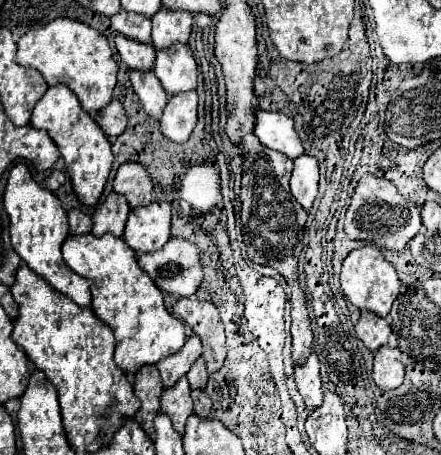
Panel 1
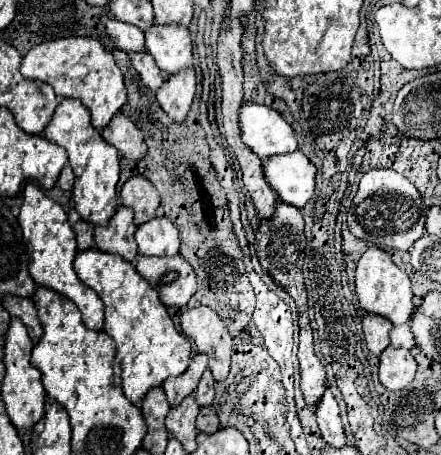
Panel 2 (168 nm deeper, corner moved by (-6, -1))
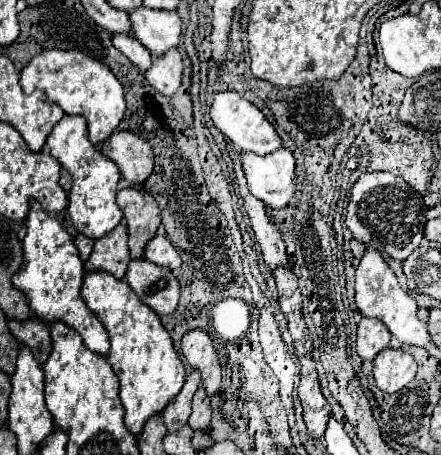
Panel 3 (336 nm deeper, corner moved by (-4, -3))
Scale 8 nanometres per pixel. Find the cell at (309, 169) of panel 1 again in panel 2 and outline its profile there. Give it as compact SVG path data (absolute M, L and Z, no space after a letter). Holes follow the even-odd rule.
M302 153L274 155L262 163L270 187L284 203L304 207L316 191L316 165Z

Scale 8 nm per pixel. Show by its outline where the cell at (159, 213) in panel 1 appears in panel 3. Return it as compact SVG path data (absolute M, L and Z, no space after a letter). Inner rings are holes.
M156 235L144 251L144 259L160 265L160 267L168 267L172 271L176 271L182 265L182 259L178 255L178 251L172 247L172 243L166 239L166 235Z

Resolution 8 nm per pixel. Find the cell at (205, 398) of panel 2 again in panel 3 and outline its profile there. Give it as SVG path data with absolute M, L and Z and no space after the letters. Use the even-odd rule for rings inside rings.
M202 385L198 387L196 395L194 395L194 401L192 401L192 415L188 419L188 425L196 431L196 429L202 429L206 431L208 429L208 423L210 423L210 415L212 415L212 409L210 409L210 397L206 395L206 391L202 389Z

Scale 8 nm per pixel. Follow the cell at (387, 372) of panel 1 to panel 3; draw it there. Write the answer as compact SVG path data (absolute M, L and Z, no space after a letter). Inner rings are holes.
M384 349L374 359L376 387L384 393L396 393L416 375L416 361L402 349Z

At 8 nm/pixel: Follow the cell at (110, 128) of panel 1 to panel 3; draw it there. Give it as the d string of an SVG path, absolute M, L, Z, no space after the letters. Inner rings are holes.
M130 131L112 133L112 137L102 143L100 153L118 165L122 179L128 183L144 183L154 167L152 145Z

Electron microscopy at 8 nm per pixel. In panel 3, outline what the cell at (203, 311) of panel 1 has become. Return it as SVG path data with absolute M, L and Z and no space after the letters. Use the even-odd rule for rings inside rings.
M202 329L186 333L182 339L182 357L190 363L192 369L200 371L206 393L214 395L220 387L220 361L210 335Z

